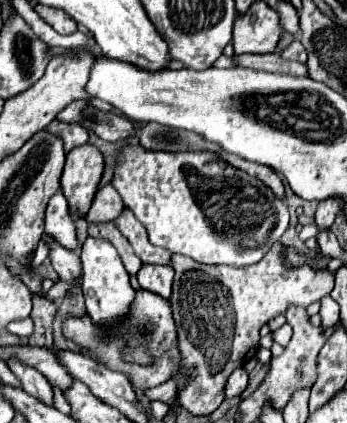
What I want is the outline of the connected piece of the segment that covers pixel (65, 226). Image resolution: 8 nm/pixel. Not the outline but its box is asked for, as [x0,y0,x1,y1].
[46,190,76,248]

